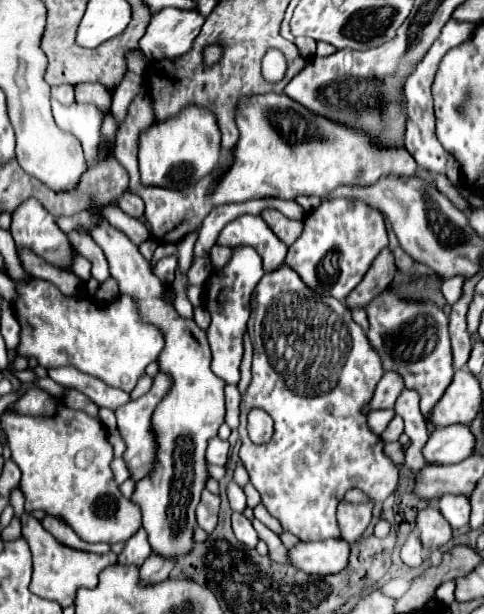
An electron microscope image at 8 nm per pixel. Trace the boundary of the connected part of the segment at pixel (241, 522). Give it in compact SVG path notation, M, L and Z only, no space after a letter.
M232 513L232 529L234 529L234 535L240 543L244 543L248 547L256 547L258 535L256 535L252 523L242 513Z

